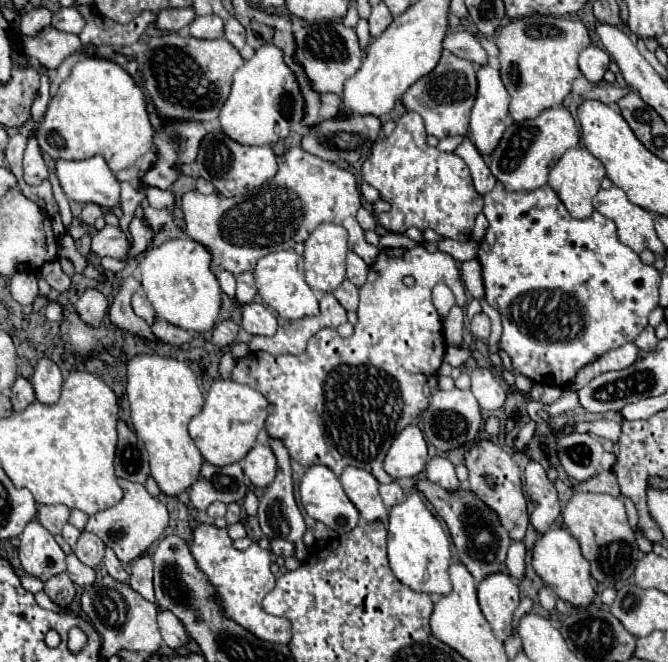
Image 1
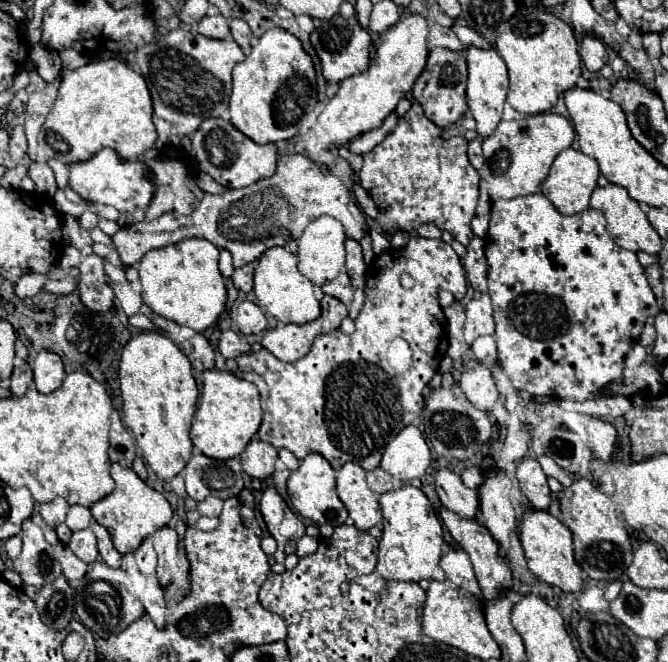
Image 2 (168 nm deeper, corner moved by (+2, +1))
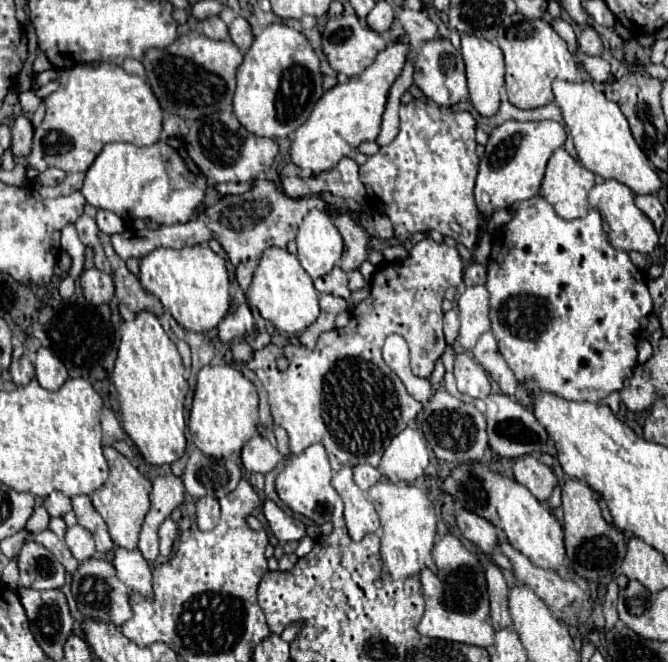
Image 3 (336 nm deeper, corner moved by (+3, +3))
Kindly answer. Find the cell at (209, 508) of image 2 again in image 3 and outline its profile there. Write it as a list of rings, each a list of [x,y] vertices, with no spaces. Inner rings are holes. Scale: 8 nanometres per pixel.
[[[201,497],[197,501],[197,525],[201,531],[209,531],[219,521],[219,501],[217,497]]]

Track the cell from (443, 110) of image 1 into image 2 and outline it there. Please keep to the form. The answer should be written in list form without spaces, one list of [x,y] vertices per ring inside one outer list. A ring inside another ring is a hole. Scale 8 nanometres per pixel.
[[[432,49],[430,51],[428,65],[412,87],[412,99],[422,105],[426,117],[434,125],[446,129],[446,127],[454,125],[460,117],[466,115],[466,111],[468,111],[468,105],[466,105],[468,75],[466,75],[466,71],[468,71],[468,67],[466,67],[464,55],[460,55],[456,51],[448,51],[448,49]]]

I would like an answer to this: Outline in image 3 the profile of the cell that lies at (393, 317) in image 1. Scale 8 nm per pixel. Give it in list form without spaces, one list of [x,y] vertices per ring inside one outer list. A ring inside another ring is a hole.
[[[423,239],[413,245],[409,259],[385,261],[377,267],[371,281],[371,295],[353,309],[347,327],[323,333],[315,349],[293,347],[293,345],[283,347],[283,355],[291,361],[285,373],[277,371],[275,367],[275,359],[281,355],[281,347],[271,343],[265,349],[255,351],[255,357],[251,363],[247,363],[247,367],[253,369],[259,381],[263,383],[269,395],[273,427],[279,425],[287,431],[289,449],[293,455],[299,455],[305,447],[313,443],[321,443],[327,449],[333,471],[339,471],[341,467],[355,467],[359,463],[369,463],[373,467],[379,465],[383,453],[383,441],[387,433],[399,433],[421,411],[421,403],[407,393],[401,379],[383,361],[381,347],[391,333],[401,335],[411,351],[413,373],[421,377],[431,377],[435,361],[443,355],[447,347],[443,333],[444,312],[441,307],[443,295],[447,287],[459,287],[461,283],[463,283],[463,263],[457,249],[447,247],[445,243],[435,243],[433,239]]]

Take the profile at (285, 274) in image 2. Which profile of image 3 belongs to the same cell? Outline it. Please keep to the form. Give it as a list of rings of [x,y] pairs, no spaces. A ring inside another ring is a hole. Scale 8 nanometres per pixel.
[[[269,247],[263,253],[247,291],[247,301],[265,321],[271,321],[281,335],[299,335],[319,317],[319,291],[313,287],[309,273],[295,255],[279,247]]]

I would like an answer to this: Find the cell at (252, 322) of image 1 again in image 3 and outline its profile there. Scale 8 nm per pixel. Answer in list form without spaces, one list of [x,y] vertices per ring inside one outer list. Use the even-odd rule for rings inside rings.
[[[241,305],[235,313],[229,313],[217,325],[217,331],[219,331],[221,343],[229,343],[233,339],[245,337],[247,333],[253,331],[253,315],[251,315],[251,309],[247,305]]]

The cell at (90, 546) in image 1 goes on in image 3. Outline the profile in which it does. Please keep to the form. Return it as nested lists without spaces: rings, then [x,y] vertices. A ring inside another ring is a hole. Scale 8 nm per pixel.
[[[73,525],[73,527],[67,529],[65,543],[67,543],[67,547],[71,549],[71,553],[77,561],[87,561],[97,553],[93,535],[81,525]]]

